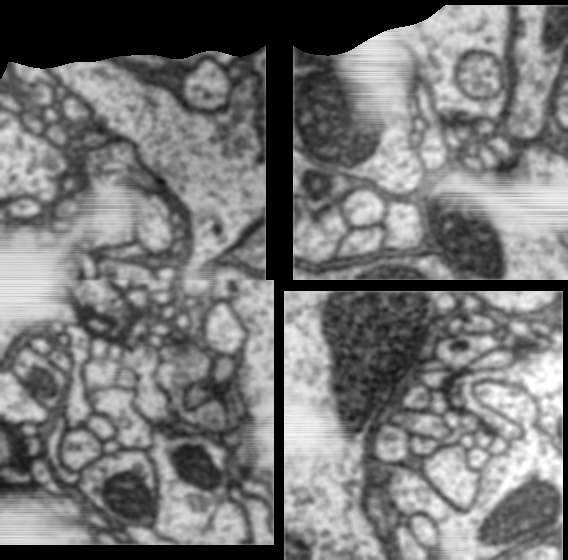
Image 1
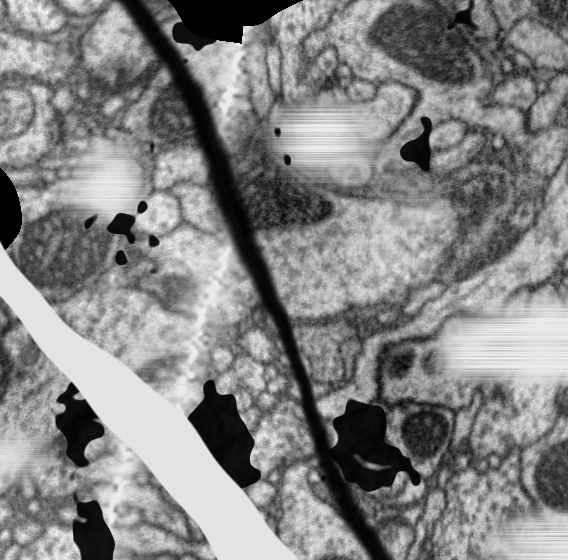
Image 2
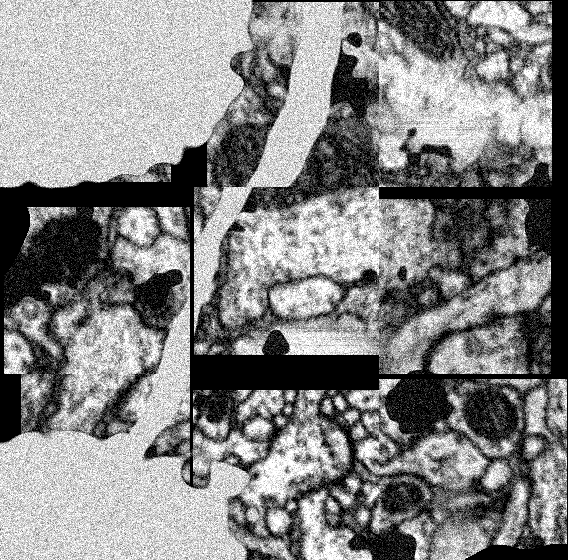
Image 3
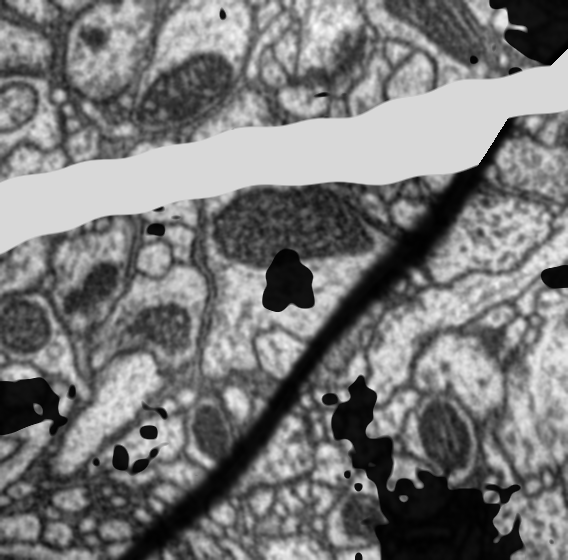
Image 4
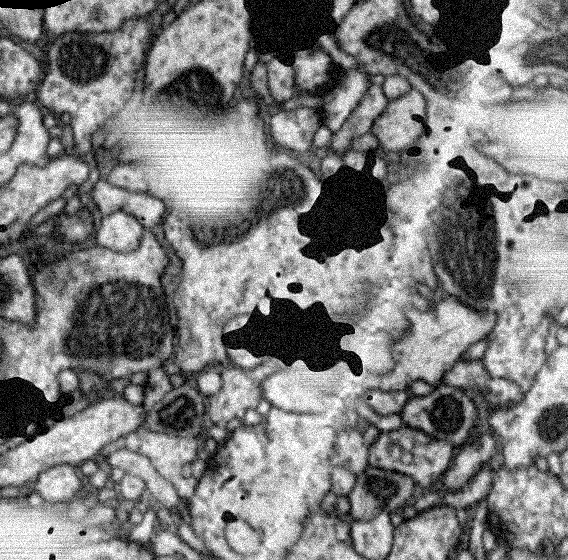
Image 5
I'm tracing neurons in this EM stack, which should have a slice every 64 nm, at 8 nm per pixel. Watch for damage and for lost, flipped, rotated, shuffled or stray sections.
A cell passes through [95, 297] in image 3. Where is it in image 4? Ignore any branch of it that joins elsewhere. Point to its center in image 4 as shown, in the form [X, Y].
[123, 387]

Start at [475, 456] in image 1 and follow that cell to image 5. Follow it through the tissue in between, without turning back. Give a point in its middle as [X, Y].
[396, 87]

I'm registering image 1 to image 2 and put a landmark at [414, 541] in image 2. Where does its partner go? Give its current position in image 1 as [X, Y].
[16, 477]

